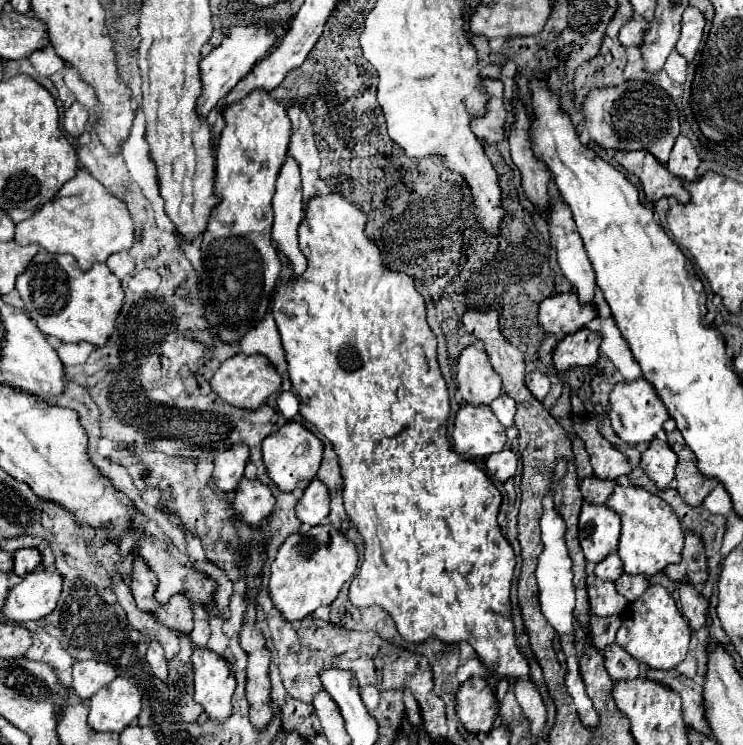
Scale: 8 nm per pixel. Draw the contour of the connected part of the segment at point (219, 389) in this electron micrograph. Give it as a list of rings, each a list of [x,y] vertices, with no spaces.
[[[236,354],[230,356],[214,374],[212,378],[212,390],[226,402],[232,402],[234,406],[244,406],[250,410],[260,408],[268,396],[282,390],[282,376],[276,372],[276,366],[266,356],[248,356],[248,354]]]

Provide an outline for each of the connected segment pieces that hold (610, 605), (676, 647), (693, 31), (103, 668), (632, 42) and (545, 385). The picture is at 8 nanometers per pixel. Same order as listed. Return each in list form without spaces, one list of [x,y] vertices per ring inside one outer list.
[[[588,574],[586,578],[588,588],[588,600],[590,600],[590,612],[596,616],[614,616],[624,610],[628,600],[616,592],[614,582],[602,582],[594,574]]]
[[[650,586],[634,604],[628,604],[620,618],[622,626],[616,634],[616,642],[624,646],[638,662],[644,662],[656,670],[670,670],[686,658],[690,628],[664,586]]]
[[[690,6],[690,8],[684,10],[682,32],[680,32],[680,40],[676,44],[676,50],[688,62],[692,62],[696,52],[698,52],[698,46],[700,46],[700,40],[702,40],[702,34],[704,34],[704,26],[706,26],[706,18],[698,8]]]
[[[84,660],[74,664],[74,692],[88,702],[98,690],[108,686],[116,678],[116,670],[110,664],[96,662],[96,660]]]
[[[634,18],[632,22],[626,22],[620,30],[620,42],[624,48],[638,48],[644,42],[644,34],[648,32],[648,22],[644,22],[642,18]]]
[[[530,372],[530,374],[526,374],[526,386],[538,400],[544,400],[544,396],[550,390],[550,380],[542,372]]]

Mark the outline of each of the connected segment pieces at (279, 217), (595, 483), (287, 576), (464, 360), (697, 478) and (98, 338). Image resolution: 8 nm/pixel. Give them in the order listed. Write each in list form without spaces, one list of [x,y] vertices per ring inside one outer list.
[[[290,154],[286,156],[286,160],[284,160],[284,164],[280,168],[278,180],[276,180],[276,194],[274,194],[274,200],[272,200],[272,210],[274,210],[274,226],[272,226],[274,244],[276,244],[278,252],[292,262],[296,274],[302,274],[306,262],[304,262],[304,254],[298,248],[298,226],[300,226],[302,216],[304,216],[304,204],[302,204],[300,166],[298,166],[298,162]]]
[[[590,476],[590,478],[584,478],[584,480],[582,480],[580,490],[582,490],[582,496],[584,496],[590,504],[604,504],[604,502],[612,496],[614,486],[616,486],[614,480],[606,480],[606,482],[604,482],[604,480],[596,478],[596,476]]]
[[[318,524],[306,532],[286,538],[272,564],[270,598],[288,620],[302,620],[318,606],[332,604],[342,586],[354,576],[358,566],[358,550],[332,524]]]
[[[466,346],[458,356],[458,390],[472,404],[490,404],[502,394],[502,378],[494,372],[488,354],[478,346]]]
[[[672,432],[668,434],[668,442],[672,446],[672,450],[678,456],[678,466],[676,466],[676,490],[680,494],[680,498],[684,502],[688,502],[690,506],[700,506],[704,502],[704,498],[718,486],[716,480],[708,480],[700,474],[698,466],[696,466],[696,456],[692,454],[692,450],[684,444],[680,432]]]
[[[40,250],[38,258],[28,264],[28,270],[18,278],[16,288],[24,300],[26,314],[44,334],[62,342],[90,342],[98,348],[112,336],[116,318],[124,304],[120,280],[106,264],[96,264],[92,270],[84,272],[72,256],[46,250]]]

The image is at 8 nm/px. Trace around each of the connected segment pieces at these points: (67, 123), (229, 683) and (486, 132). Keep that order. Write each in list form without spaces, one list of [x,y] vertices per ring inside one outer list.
[[[74,102],[64,112],[64,130],[78,138],[82,132],[86,132],[86,128],[88,128],[88,110],[80,102]]]
[[[194,648],[192,652],[194,664],[194,700],[204,708],[210,720],[224,722],[232,704],[230,698],[236,688],[234,672],[228,662],[208,648]]]
[[[484,80],[484,86],[490,94],[488,112],[486,116],[472,120],[472,132],[484,140],[486,144],[498,144],[506,136],[506,108],[502,96],[502,82],[500,80]]]

